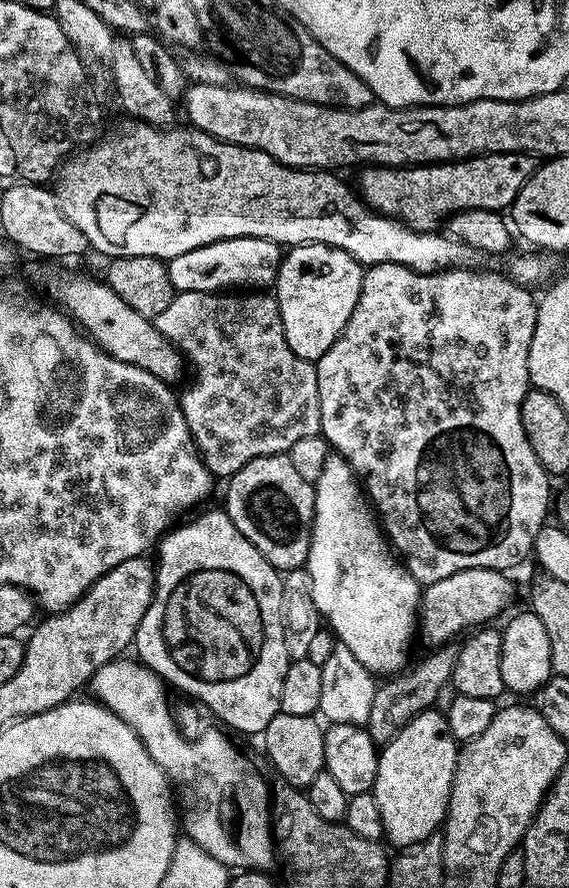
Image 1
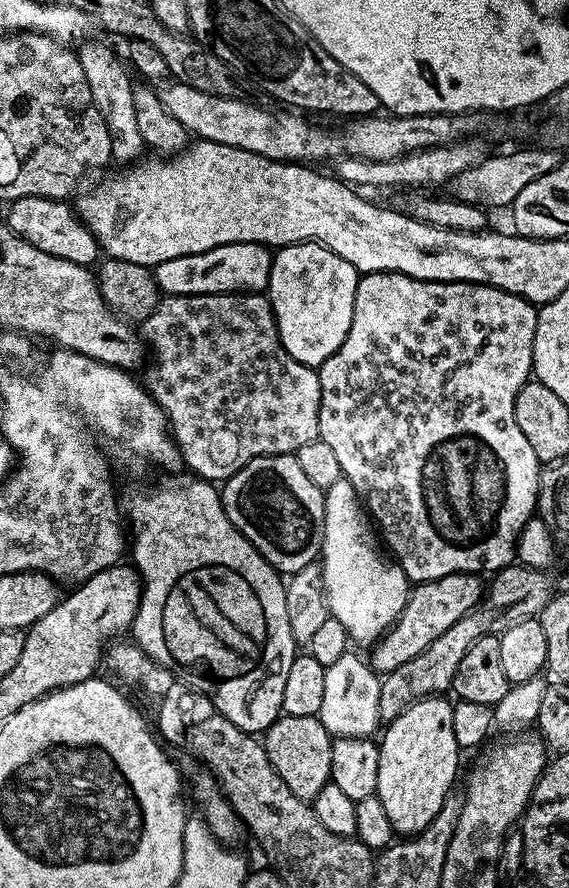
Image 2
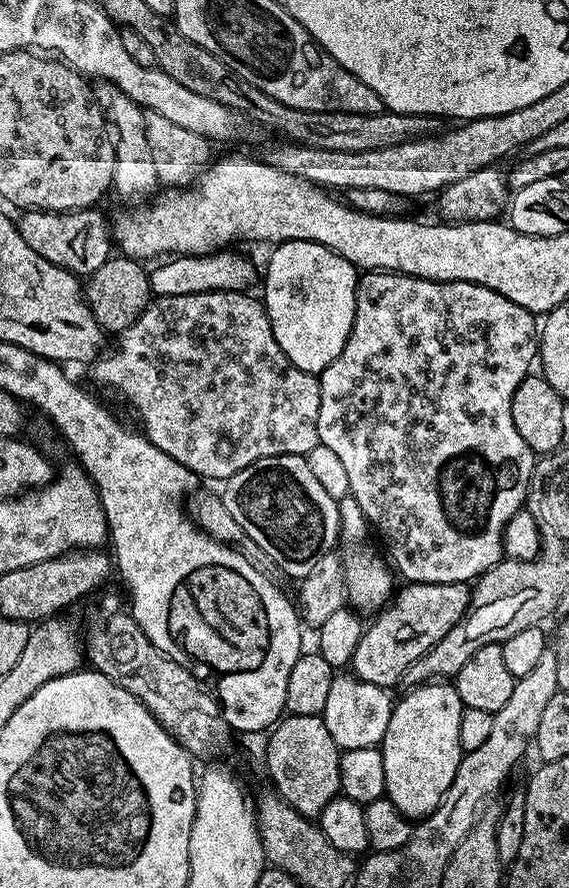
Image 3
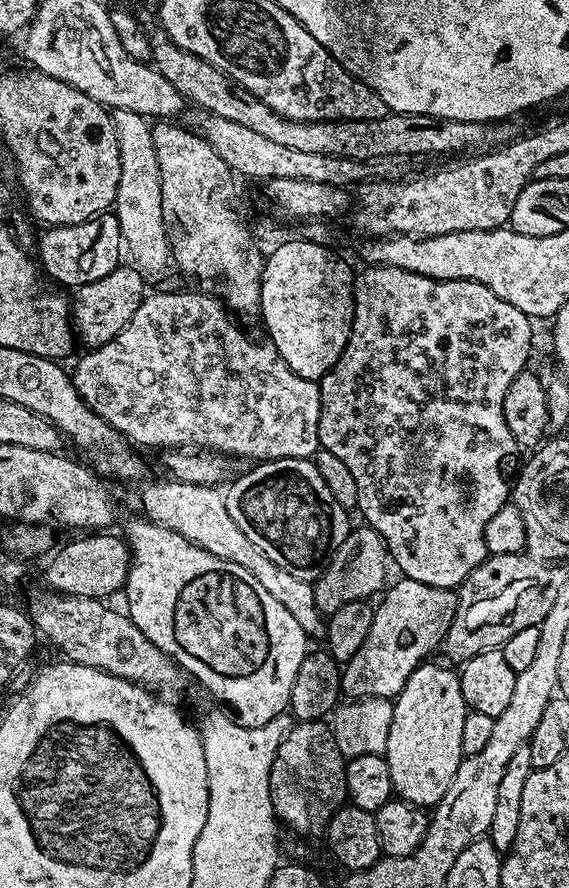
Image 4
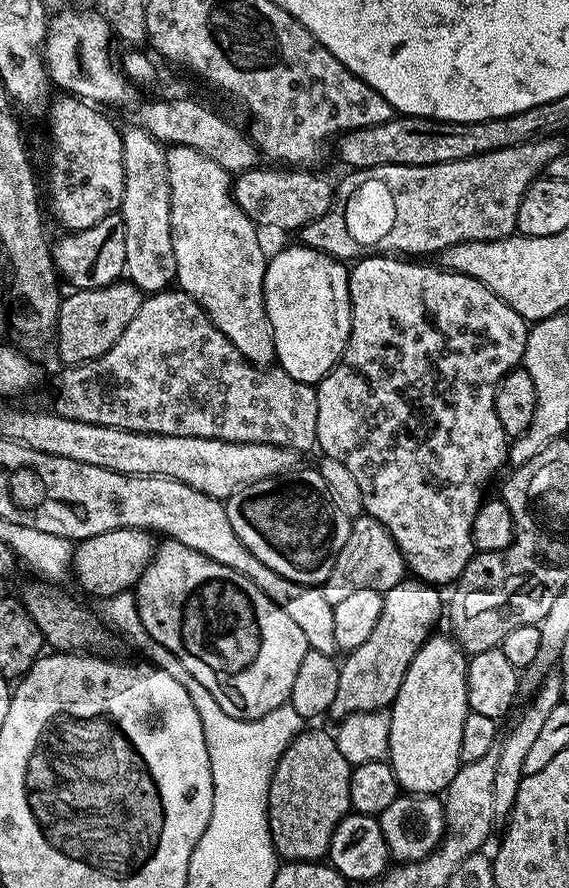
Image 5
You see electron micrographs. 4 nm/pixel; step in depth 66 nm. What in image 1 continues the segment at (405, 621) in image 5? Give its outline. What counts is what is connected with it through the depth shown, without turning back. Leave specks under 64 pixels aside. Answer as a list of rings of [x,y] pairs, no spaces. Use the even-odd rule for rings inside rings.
[[[471,568],[458,570],[458,574],[450,574],[450,578],[427,585],[420,593],[419,639],[424,639],[428,646],[444,646],[452,642],[456,635],[459,637],[477,626],[495,621],[492,619],[499,612],[507,613],[508,603],[516,592],[508,576],[511,575],[499,568]]]

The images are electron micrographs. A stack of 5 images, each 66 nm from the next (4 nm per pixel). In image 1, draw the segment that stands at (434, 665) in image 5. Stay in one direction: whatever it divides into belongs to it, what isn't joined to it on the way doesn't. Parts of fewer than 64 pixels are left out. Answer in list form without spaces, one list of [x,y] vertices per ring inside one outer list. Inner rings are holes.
[[[429,710],[418,714],[416,718],[406,722],[402,730],[398,730],[398,734],[389,744],[379,749],[378,774],[371,793],[378,802],[378,814],[382,814],[382,826],[387,843],[396,844],[397,849],[409,848],[412,844],[437,835],[445,816],[448,815],[448,799],[452,793],[458,741],[454,734],[450,734],[447,715],[443,711],[436,711]]]

